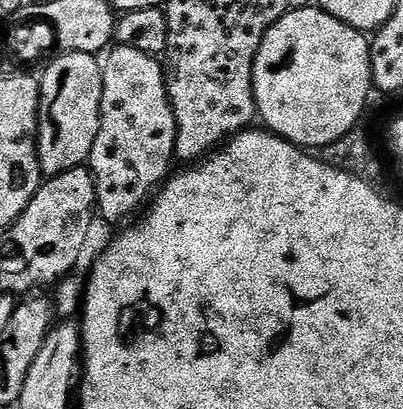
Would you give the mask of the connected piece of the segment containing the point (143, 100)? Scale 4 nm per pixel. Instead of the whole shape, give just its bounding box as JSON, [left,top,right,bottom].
[87,44,177,226]

